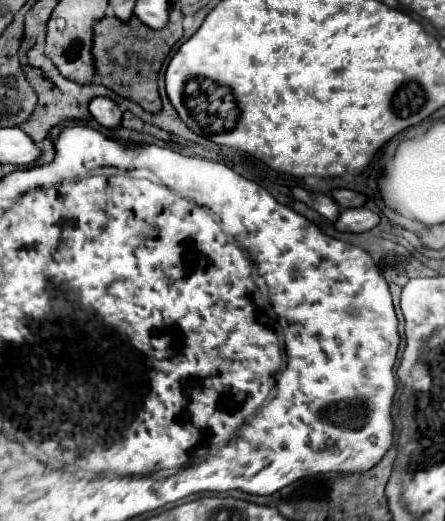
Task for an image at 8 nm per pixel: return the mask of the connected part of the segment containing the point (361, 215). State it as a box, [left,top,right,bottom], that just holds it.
[334,208,380,234]

